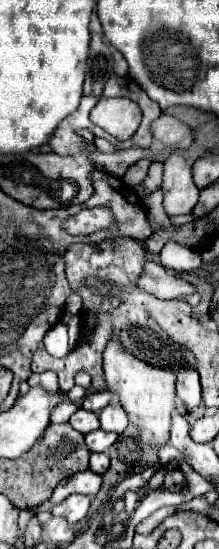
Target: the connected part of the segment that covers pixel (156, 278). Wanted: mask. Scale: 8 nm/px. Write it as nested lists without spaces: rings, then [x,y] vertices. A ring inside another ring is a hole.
[[[153,261],[145,263],[145,271],[141,273],[141,279],[137,279],[137,287],[159,299],[177,299],[193,293],[193,287],[183,281],[176,271]]]

